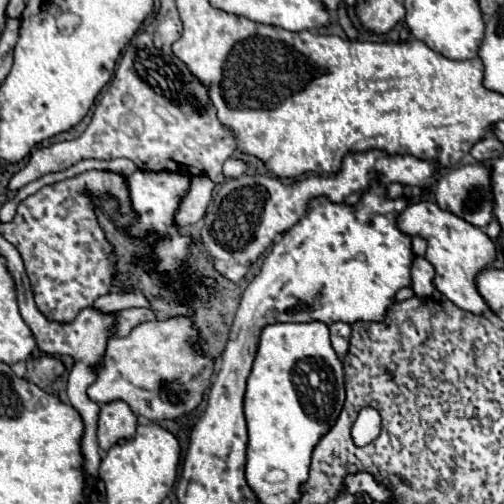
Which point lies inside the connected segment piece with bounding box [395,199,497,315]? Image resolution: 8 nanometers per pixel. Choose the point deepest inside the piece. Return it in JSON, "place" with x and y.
{"place":[458,251]}

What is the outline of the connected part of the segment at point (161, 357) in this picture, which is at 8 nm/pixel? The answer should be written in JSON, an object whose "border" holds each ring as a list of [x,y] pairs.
{"border":[[[179,315],[163,321],[145,321],[131,329],[127,337],[111,337],[103,367],[87,393],[99,405],[121,399],[129,403],[135,415],[143,415],[149,421],[177,419],[201,405],[213,373],[215,359],[203,351],[193,317]]]}

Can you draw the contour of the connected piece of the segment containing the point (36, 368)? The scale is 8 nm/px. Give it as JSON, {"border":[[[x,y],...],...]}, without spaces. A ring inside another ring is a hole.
{"border":[[[41,355],[39,359],[29,359],[27,361],[27,375],[25,379],[33,381],[39,387],[49,385],[57,375],[61,375],[65,371],[63,363],[55,357],[49,355]]]}

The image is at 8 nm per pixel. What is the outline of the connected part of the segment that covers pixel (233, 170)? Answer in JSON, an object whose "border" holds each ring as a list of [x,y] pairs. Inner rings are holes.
{"border":[[[227,159],[225,165],[223,165],[223,175],[225,175],[227,179],[231,179],[231,177],[241,177],[245,171],[247,171],[247,165],[245,165],[243,161],[237,161],[237,159]]]}

